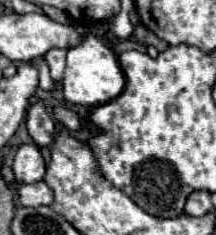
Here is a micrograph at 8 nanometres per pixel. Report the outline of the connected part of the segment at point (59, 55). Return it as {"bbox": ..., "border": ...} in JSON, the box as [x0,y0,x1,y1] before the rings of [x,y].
{"bbox":[44,50,66,82],"border":[[[52,50],[44,56],[44,60],[50,66],[50,74],[52,74],[54,82],[62,82],[62,72],[66,66],[66,52],[64,50]]]}

